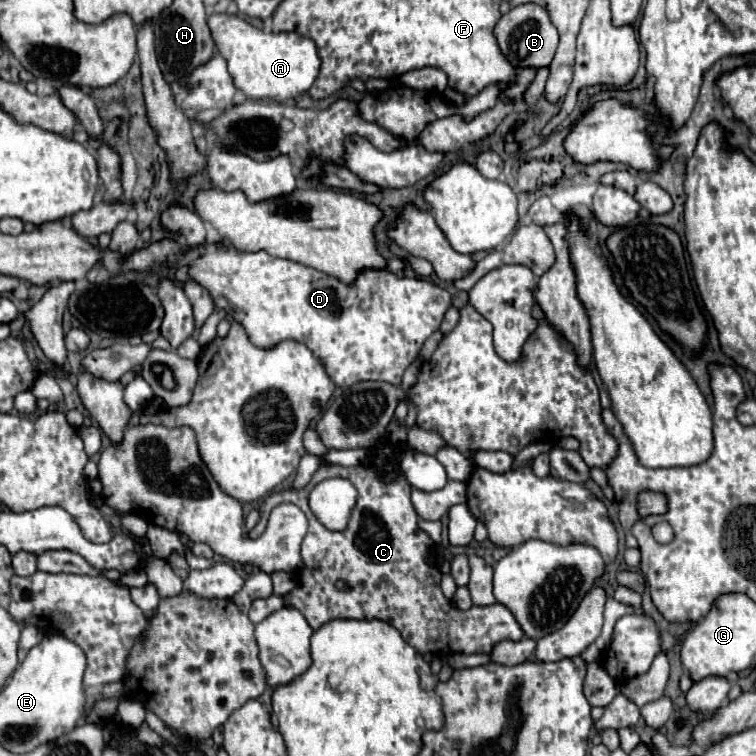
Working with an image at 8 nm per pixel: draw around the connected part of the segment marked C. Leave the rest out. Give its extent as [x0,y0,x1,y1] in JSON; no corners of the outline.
[249,442,523,654]

